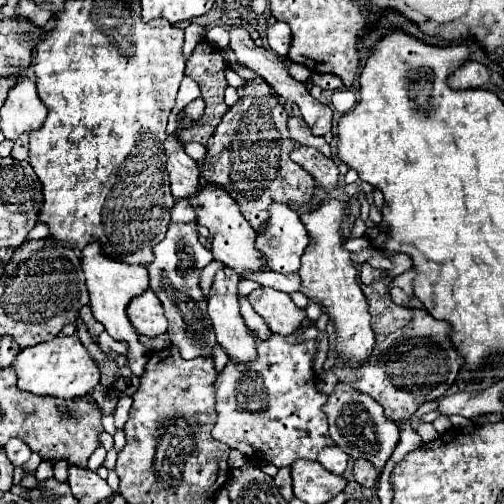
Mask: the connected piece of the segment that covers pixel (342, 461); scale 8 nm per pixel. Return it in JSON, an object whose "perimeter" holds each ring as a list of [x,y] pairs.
{"perimeter":[[[330,446],[330,448],[322,448],[318,452],[318,462],[334,472],[334,474],[344,474],[346,466],[348,466],[348,454],[344,450],[340,450],[338,446]]]}

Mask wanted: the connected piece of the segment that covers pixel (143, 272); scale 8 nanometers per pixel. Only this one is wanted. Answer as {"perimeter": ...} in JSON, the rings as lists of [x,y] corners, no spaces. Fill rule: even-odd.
{"perimeter":[[[92,242],[82,250],[82,268],[86,274],[86,286],[90,292],[90,306],[92,306],[92,314],[94,318],[104,324],[106,332],[118,340],[118,342],[126,342],[128,352],[126,352],[126,362],[132,370],[134,376],[142,376],[146,362],[150,358],[150,350],[140,344],[138,340],[138,332],[134,330],[134,326],[130,324],[128,316],[126,316],[126,306],[130,304],[132,298],[144,294],[150,286],[148,286],[148,268],[146,266],[130,266],[130,264],[120,264],[116,260],[110,260],[108,256],[104,256],[100,252],[100,244]]]}

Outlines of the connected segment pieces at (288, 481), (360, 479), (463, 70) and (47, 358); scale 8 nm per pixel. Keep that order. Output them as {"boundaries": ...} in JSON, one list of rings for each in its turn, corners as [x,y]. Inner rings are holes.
{"boundaries":[[[[280,468],[278,474],[274,476],[274,484],[278,486],[280,494],[286,498],[286,500],[292,500],[294,494],[292,494],[292,476],[290,476],[290,468]]],[[[356,458],[354,460],[354,468],[352,468],[352,474],[354,474],[354,480],[364,486],[364,488],[374,488],[376,484],[376,470],[374,466],[364,460],[364,458]]],[[[466,62],[448,78],[450,88],[482,88],[490,78],[490,70],[480,62]]],[[[56,336],[50,342],[36,344],[32,348],[24,348],[12,362],[18,388],[24,392],[32,392],[38,396],[58,396],[58,398],[78,398],[88,392],[100,382],[100,370],[96,362],[90,358],[86,348],[82,346],[80,338],[74,336]]]]}

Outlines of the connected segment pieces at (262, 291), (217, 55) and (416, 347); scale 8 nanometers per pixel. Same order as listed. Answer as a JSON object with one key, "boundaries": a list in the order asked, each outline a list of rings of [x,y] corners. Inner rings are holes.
{"boundaries":[[[[258,288],[248,296],[254,310],[266,320],[274,334],[288,336],[302,326],[306,310],[298,308],[292,298],[274,288]]],[[[200,42],[200,44],[194,48],[192,56],[188,58],[188,62],[186,62],[186,76],[190,76],[192,80],[198,82],[198,86],[200,86],[200,90],[202,90],[202,100],[204,100],[206,108],[204,108],[202,118],[200,118],[194,126],[183,129],[179,134],[179,140],[184,146],[186,146],[188,142],[200,142],[202,146],[206,146],[208,140],[210,140],[210,136],[214,134],[218,122],[220,122],[222,116],[228,112],[228,106],[224,104],[224,90],[228,88],[228,82],[226,82],[226,76],[224,76],[224,70],[226,70],[226,68],[228,68],[228,62],[222,58],[222,52],[220,52],[216,46],[208,44],[208,42]]],[[[388,276],[368,286],[360,282],[362,292],[368,296],[368,310],[372,314],[372,328],[376,332],[376,348],[370,360],[356,370],[342,368],[338,362],[334,366],[334,374],[338,380],[354,384],[364,394],[370,394],[378,404],[382,404],[390,420],[400,422],[408,420],[424,402],[438,400],[454,384],[464,360],[450,344],[448,322],[432,318],[426,310],[392,304],[390,296],[386,296],[386,284],[390,284]]]]}

